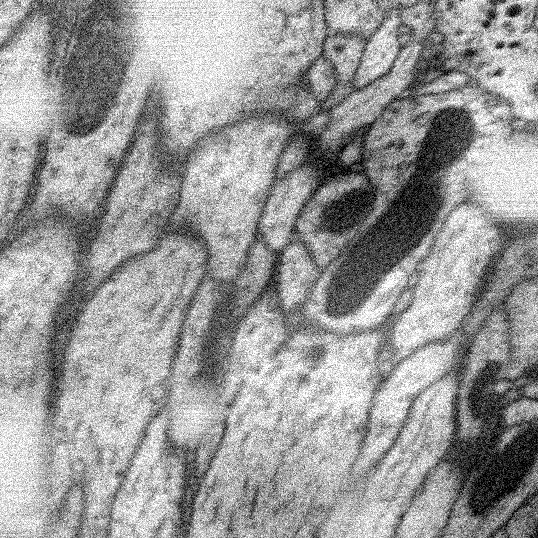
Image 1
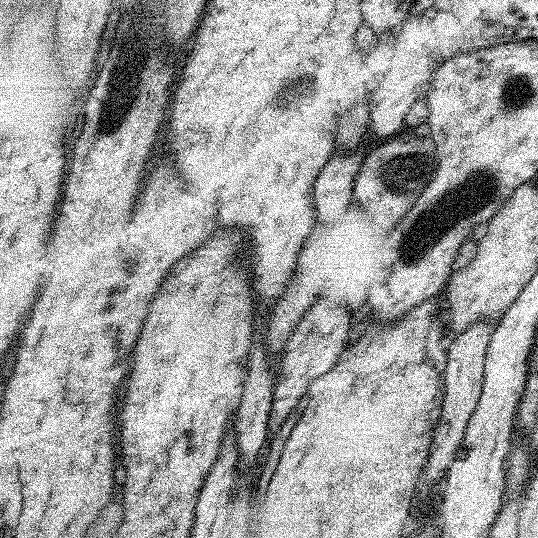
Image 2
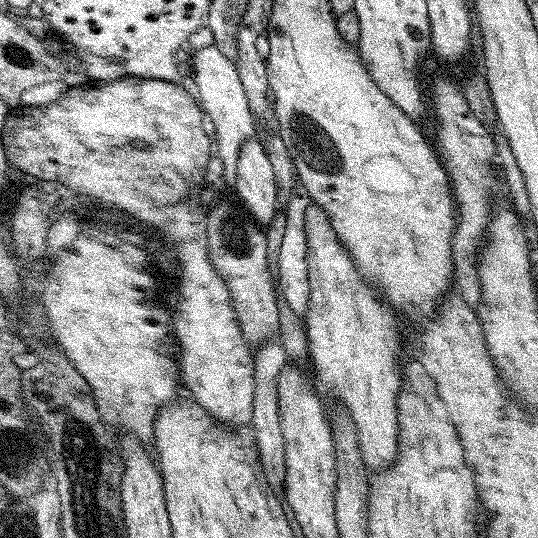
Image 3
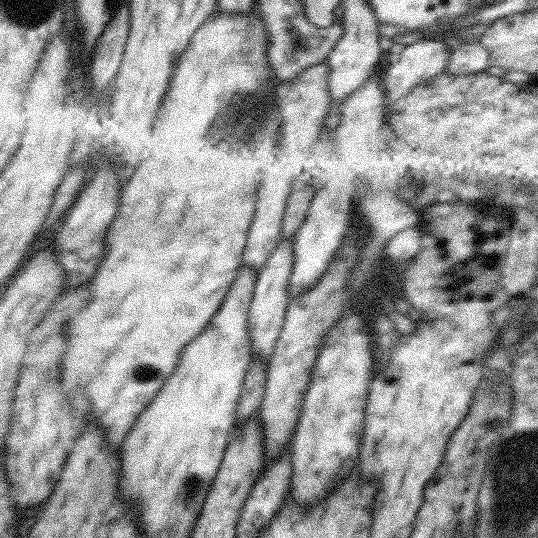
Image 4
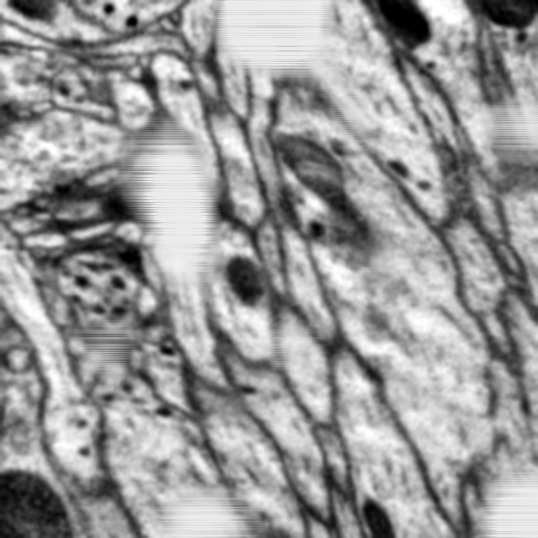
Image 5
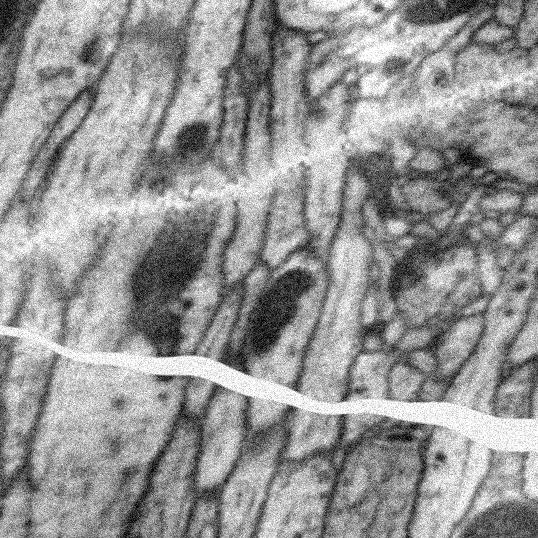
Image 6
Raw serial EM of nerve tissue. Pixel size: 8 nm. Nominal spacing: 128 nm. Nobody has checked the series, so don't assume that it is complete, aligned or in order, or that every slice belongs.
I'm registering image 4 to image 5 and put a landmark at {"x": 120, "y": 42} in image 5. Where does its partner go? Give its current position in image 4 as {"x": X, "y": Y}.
{"x": 407, "y": 23}

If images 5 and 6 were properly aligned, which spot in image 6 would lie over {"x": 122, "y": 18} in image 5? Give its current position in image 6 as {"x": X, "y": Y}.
{"x": 374, "y": 27}

